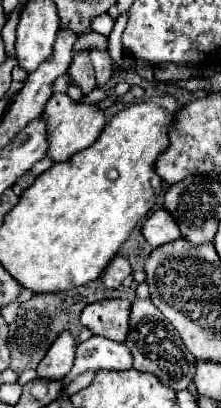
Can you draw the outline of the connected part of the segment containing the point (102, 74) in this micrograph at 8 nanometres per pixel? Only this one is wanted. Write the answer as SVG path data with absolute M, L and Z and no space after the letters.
M91 51L91 63L95 67L95 75L97 75L97 85L105 85L111 79L111 63L109 63L109 55L107 53L99 53L99 51Z

